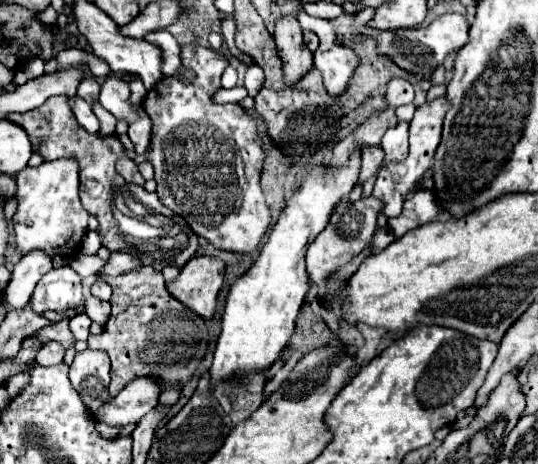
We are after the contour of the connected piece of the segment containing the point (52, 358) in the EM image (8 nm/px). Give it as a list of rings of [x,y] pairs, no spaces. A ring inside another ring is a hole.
[[[47,342],[43,344],[43,348],[37,352],[37,362],[41,366],[55,366],[55,364],[61,364],[63,362],[63,354],[65,354],[65,348],[57,342]]]

